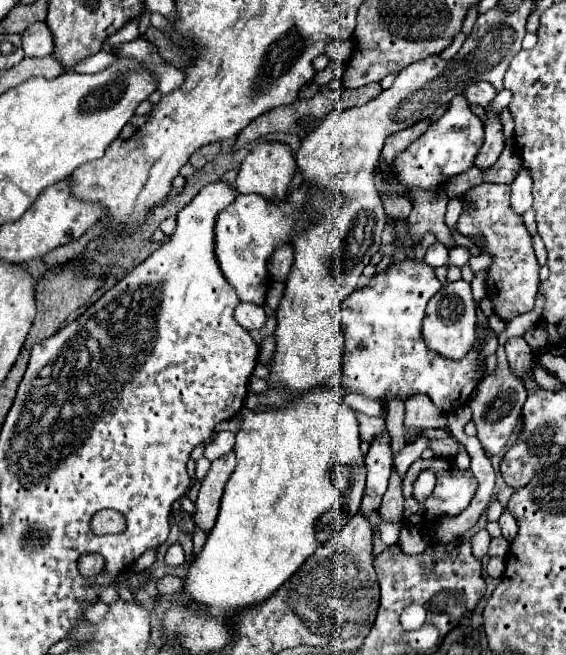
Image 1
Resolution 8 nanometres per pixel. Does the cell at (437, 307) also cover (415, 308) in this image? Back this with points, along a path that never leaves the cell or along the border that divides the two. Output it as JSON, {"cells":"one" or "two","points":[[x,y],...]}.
{"cells":"two","points":[[442,284],[441,289],[427,303],[426,315],[422,322],[422,334],[427,347],[431,351],[447,359],[456,359]]}

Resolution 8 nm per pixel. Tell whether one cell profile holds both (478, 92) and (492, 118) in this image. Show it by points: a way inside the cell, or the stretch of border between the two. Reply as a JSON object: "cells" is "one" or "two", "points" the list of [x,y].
{"cells":"two","points":[[485,108],[494,99],[494,96],[498,92]]}

